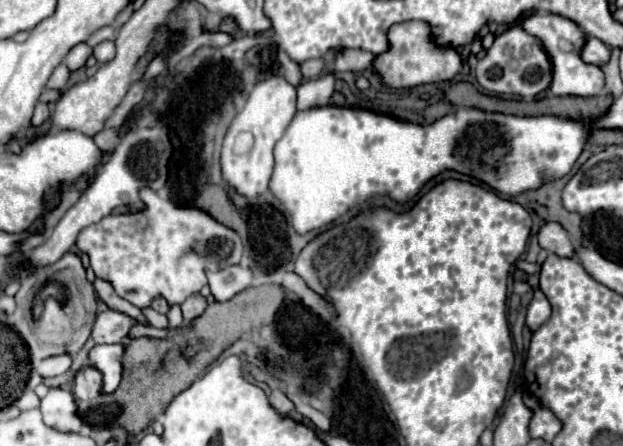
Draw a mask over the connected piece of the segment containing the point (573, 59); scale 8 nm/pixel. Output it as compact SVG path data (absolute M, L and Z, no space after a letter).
M558 37L558 47L550 45L544 47L544 51L552 61L550 91L554 95L592 97L602 91L604 73L598 65L582 61L580 57L582 49L560 49L560 37Z

